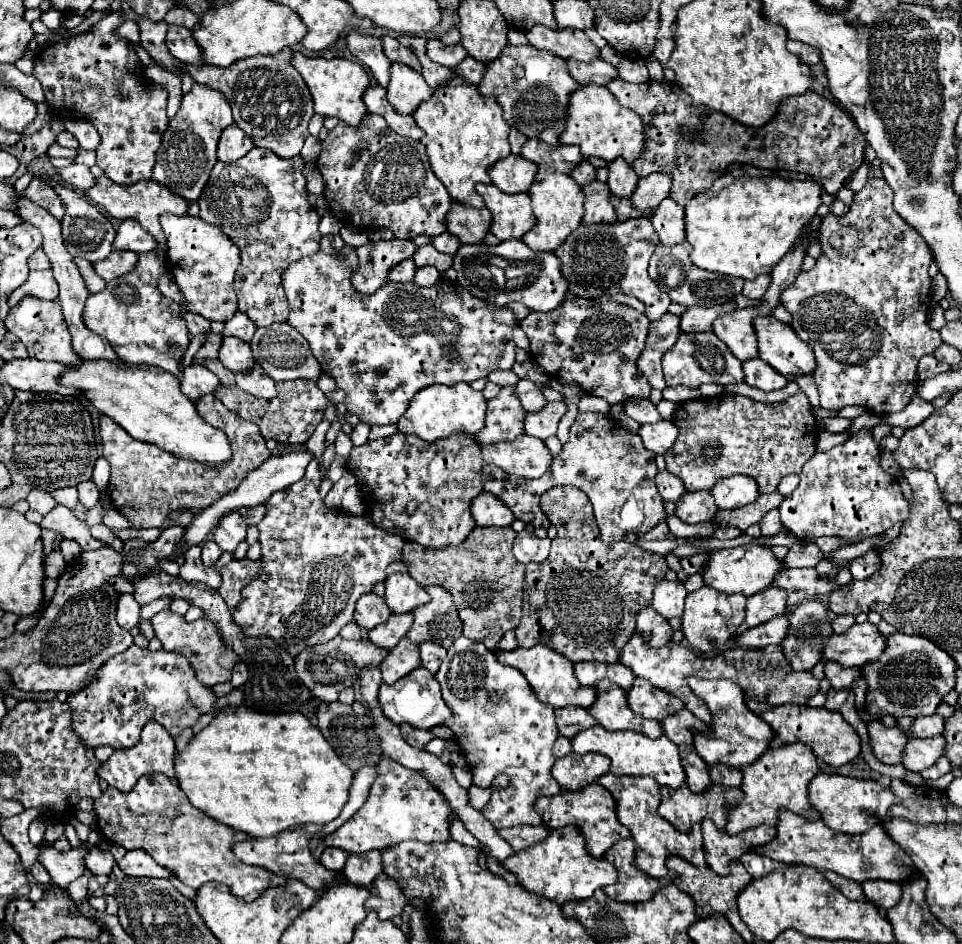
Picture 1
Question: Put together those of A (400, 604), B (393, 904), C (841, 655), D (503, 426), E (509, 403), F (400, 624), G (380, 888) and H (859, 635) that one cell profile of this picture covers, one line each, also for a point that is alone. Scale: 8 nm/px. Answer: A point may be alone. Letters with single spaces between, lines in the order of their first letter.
A
B G
C H
D E
F

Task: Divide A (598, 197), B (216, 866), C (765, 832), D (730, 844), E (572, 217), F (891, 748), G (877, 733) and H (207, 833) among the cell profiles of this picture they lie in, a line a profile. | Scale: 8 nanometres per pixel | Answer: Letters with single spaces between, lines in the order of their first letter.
A
B H
C D
E
F G

